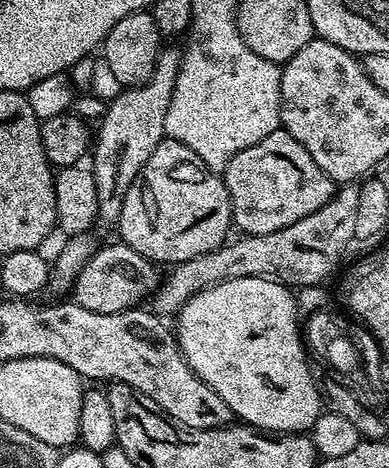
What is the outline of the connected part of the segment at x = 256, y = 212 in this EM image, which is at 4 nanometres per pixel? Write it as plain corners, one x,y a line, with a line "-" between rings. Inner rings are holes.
275,129
266,139
238,151
222,170
224,185
232,201
232,220
241,234
269,233
298,219
306,219
334,195
334,183
310,159
310,151
285,129

